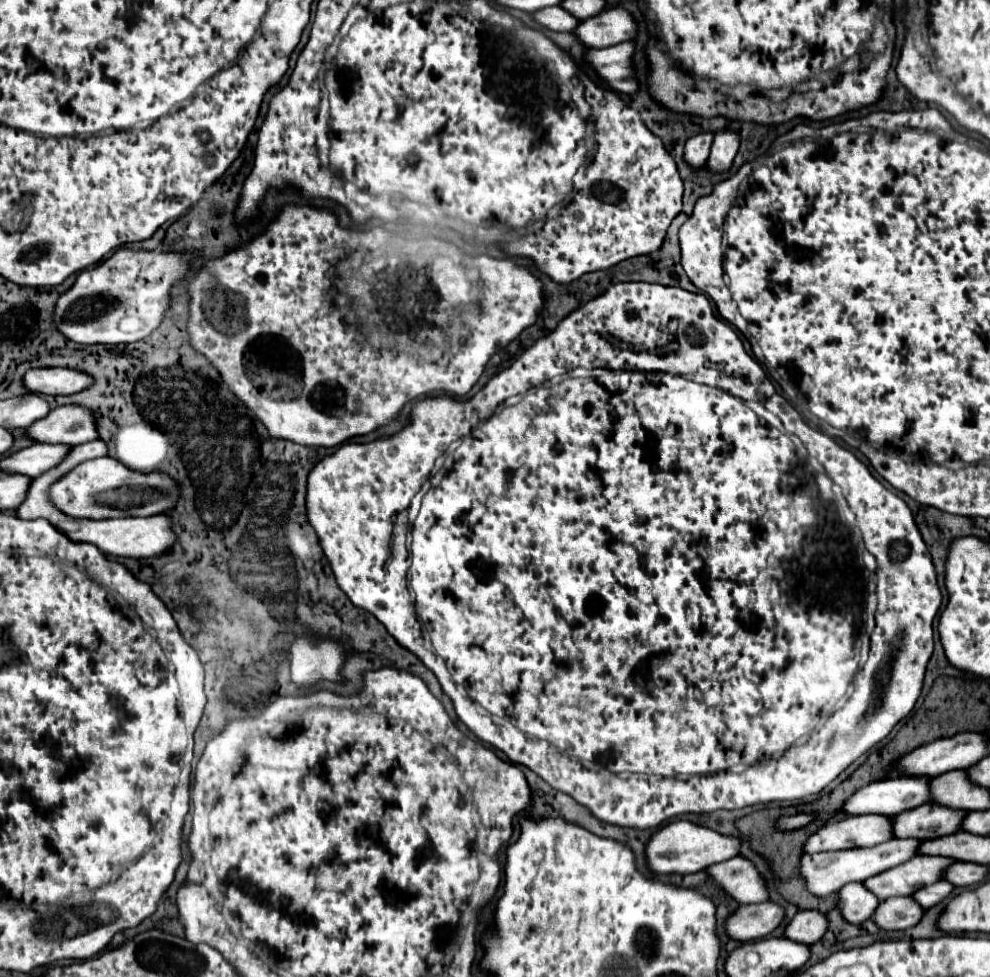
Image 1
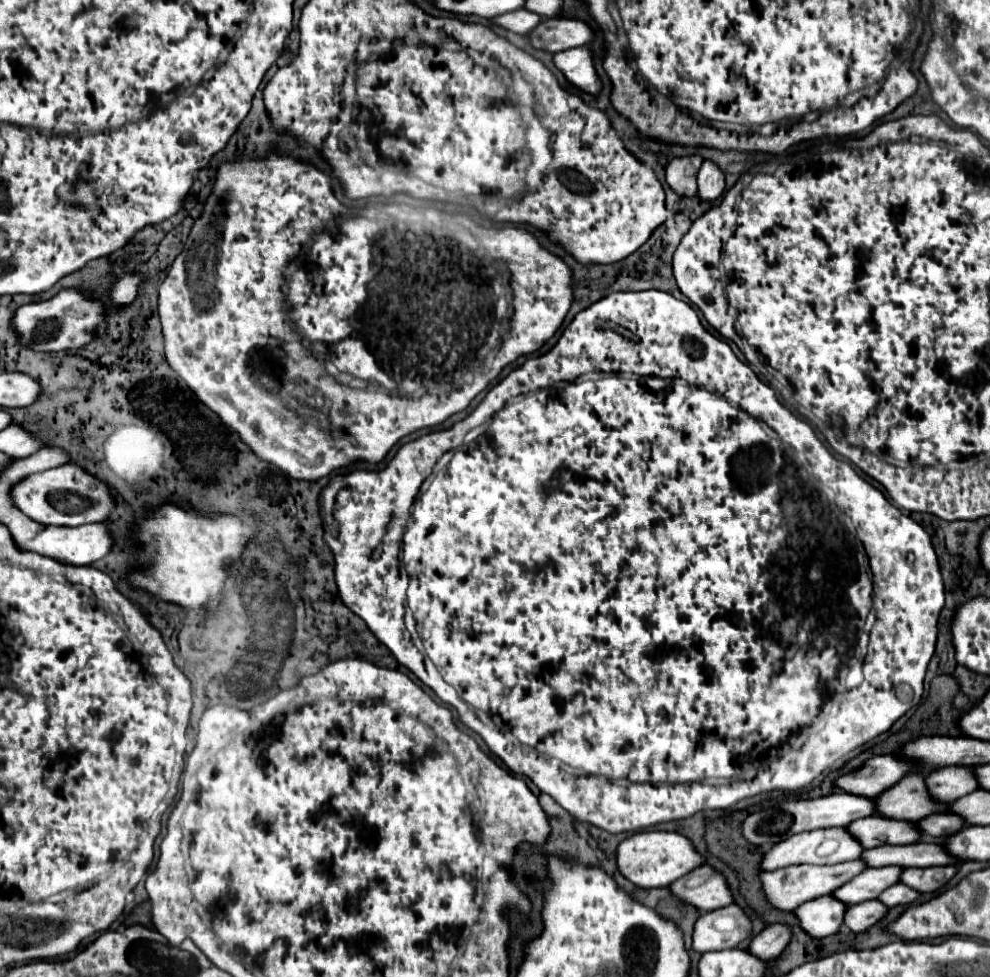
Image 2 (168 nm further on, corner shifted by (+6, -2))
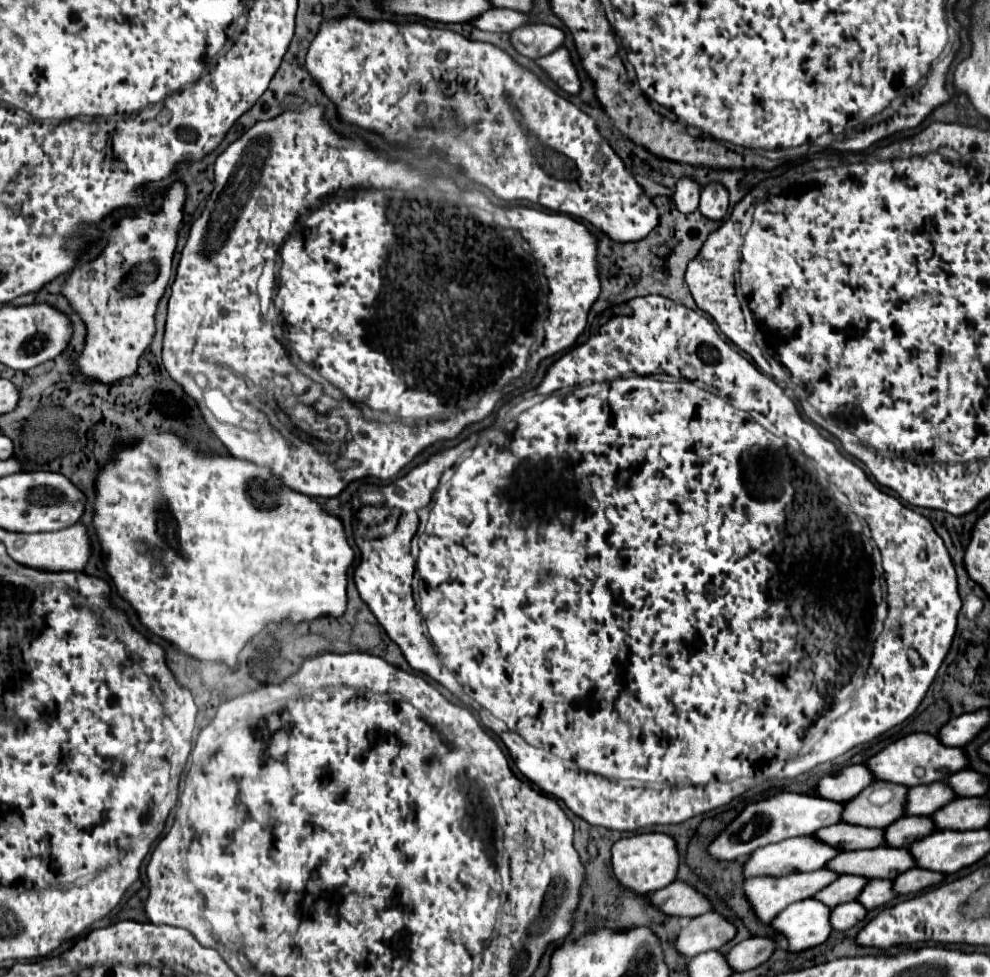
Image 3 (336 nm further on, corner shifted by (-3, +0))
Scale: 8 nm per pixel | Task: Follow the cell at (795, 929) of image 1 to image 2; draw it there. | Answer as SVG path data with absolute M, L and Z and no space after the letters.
M775 923L775 925L769 925L765 927L753 941L751 941L751 947L749 951L753 955L757 955L759 959L763 961L773 961L781 955L781 951L791 943L793 939L793 931L789 929L789 925L781 925L781 923Z

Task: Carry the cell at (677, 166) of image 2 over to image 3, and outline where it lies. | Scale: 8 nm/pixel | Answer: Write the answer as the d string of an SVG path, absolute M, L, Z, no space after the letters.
M692 179L678 181L672 201L680 213L684 213L684 215L694 213L698 209L698 201L700 201L700 185Z

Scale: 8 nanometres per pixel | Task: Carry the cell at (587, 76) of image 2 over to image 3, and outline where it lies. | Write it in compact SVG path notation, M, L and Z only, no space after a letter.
M558 47L554 53L536 59L536 65L548 75L552 83L556 83L562 91L574 95L580 91L580 79L576 75L576 67L572 65L570 53L564 47Z

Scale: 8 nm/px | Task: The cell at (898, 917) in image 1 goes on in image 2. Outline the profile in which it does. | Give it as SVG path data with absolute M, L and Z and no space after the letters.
M879 899L857 903L847 909L845 925L853 933L863 933L863 931L869 931L873 925L877 925L887 913L889 913L889 909Z

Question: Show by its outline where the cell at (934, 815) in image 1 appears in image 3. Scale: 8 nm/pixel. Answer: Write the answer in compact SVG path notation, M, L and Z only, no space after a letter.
M848 823L830 825L826 829L818 829L814 837L822 837L826 845L838 845L842 851L856 851L856 849L874 849L878 845L862 845L862 843L884 843L884 831L882 829L870 829L870 827L858 827Z

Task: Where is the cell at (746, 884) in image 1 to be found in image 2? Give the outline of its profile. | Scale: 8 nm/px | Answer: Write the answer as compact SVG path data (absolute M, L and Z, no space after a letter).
M707 863L677 879L669 885L669 889L685 903L695 905L699 911L713 911L733 903L733 893L727 879Z

